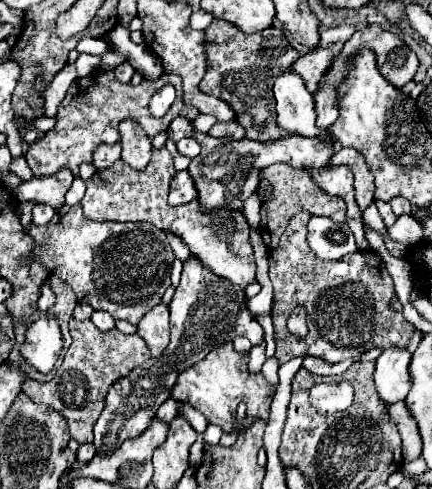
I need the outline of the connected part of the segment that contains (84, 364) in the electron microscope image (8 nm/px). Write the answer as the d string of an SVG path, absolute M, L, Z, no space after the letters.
M70 320L70 334L72 334L72 346L66 352L66 358L62 366L58 368L54 380L50 382L36 382L26 378L22 384L22 392L30 396L30 400L46 404L56 408L62 416L68 418L70 436L78 440L80 444L92 442L92 428L104 408L104 398L108 388L124 378L130 370L140 366L150 358L150 350L146 342L140 336L128 336L120 330L102 332L98 330L92 320Z

